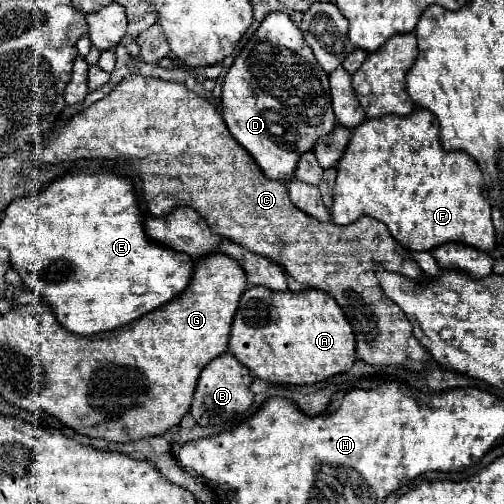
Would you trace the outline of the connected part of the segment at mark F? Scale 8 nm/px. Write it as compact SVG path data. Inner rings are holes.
M423 108L409 116L367 118L351 130L351 140L337 164L337 180L333 188L331 220L335 224L351 224L359 216L371 216L383 222L391 236L409 250L435 250L445 242L463 242L473 248L493 252L495 228L491 222L491 206L483 198L483 176L477 162L461 150L443 150L439 144L437 118Z

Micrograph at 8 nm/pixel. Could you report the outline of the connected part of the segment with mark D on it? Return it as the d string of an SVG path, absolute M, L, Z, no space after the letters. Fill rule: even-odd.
M271 12L265 16L249 44L245 44L245 48L239 52L223 78L221 106L223 120L231 136L255 158L263 174L273 180L289 180L293 176L299 156L307 150L313 150L313 144L333 130L335 114L331 108L327 72L319 66L319 62L315 62L315 56L309 50L311 46L303 44L297 52L293 52L289 46L279 42L279 26L275 30L275 22L291 22L291 18L285 12Z

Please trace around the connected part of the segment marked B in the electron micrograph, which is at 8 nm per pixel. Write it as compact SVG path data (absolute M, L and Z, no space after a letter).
M229 352L217 356L215 360L211 360L197 382L197 390L193 396L193 404L191 404L191 414L197 420L199 426L211 426L211 424L221 424L241 412L245 412L251 404L253 404L253 392L251 392L251 374L249 370Z

